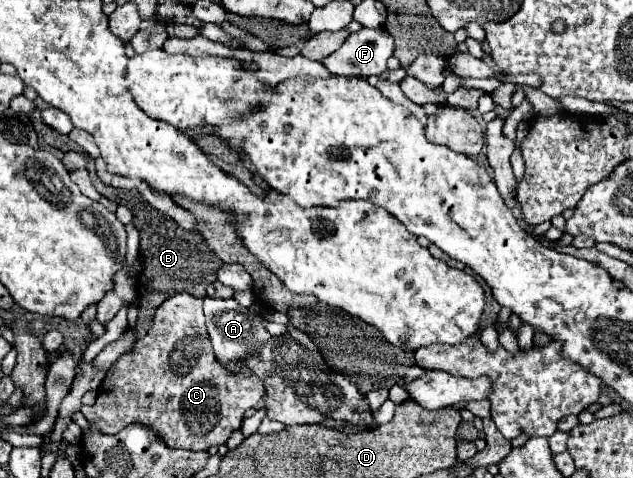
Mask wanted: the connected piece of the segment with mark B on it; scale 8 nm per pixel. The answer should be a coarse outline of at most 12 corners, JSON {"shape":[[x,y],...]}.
{"shape":[[136,193],[114,201],[140,231],[136,335],[174,293],[204,297],[222,259]]}

